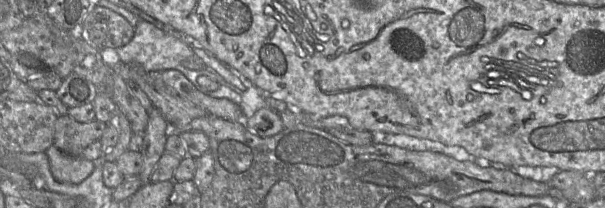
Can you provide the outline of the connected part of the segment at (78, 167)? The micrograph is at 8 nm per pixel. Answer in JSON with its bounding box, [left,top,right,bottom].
[45,145,94,184]

